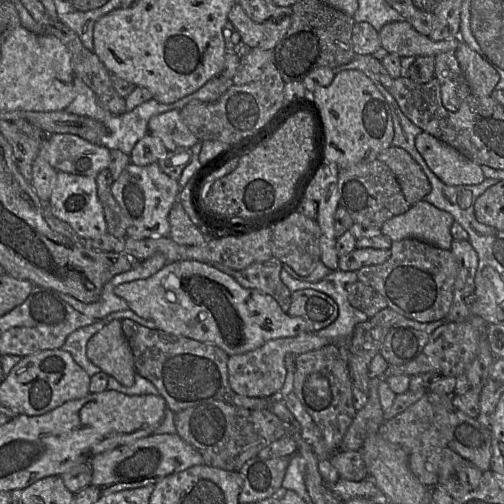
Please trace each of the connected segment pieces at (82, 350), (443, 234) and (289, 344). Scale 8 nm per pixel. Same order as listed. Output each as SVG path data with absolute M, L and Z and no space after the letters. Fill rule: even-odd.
M98 319L95 323L79 328L72 332L60 349L71 354L74 361L91 377L101 369L94 365L86 355L89 339L105 326L105 319Z
M426 200L412 205L403 214L388 219L381 227L383 235L392 241L413 238L438 248L451 250L453 216Z
M306 331L293 337L269 340L261 347L244 354L231 355L227 362L229 385L235 393L241 396L277 397L287 373L285 355L287 353L300 355L320 349L328 344L330 344L329 339L320 337L315 332Z

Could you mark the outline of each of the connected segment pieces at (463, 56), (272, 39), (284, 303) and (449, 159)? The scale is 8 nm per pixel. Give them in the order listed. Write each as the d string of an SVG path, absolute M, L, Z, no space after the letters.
M464 42L457 47L455 54L471 93L491 96L500 80L498 71Z
M238 2L231 8L228 19L236 28L245 44L251 48L265 50L273 50L278 42L285 36L291 25L290 17L256 23L248 17Z
M276 258L253 263L236 271L235 280L244 288L258 289L272 296L287 313L291 304L291 292L280 278L282 263Z
M427 132L416 136L415 147L430 170L447 185L477 185L485 179L479 164Z

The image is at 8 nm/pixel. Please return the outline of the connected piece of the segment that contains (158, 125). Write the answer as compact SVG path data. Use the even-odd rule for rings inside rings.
M178 109L152 116L148 122L148 133L158 137L168 151L191 148L199 141L182 120Z

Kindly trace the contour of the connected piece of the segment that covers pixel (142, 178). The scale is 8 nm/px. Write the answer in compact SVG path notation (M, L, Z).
M129 163L111 186L112 194L129 221L126 236L134 239L167 237L170 231L169 212L180 191L178 181L161 171L158 163L137 166Z

